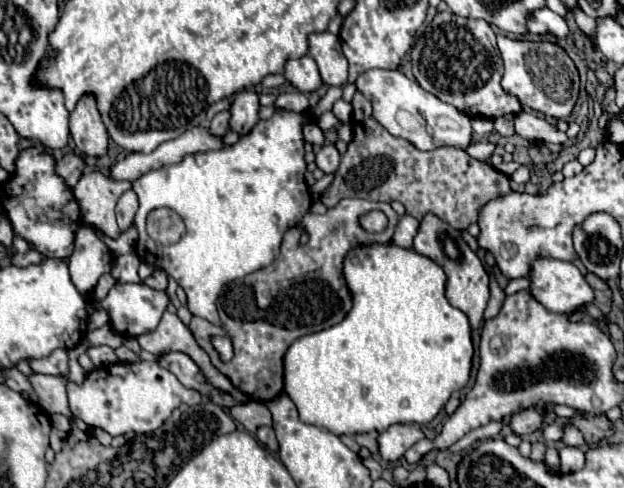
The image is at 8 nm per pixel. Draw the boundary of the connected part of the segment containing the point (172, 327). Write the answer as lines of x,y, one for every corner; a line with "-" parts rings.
164,312
158,328
154,332
146,332
142,336
136,338
140,342
140,346
152,354
162,354
162,352
170,352
170,350
180,350
188,356
192,356
198,366
202,368
204,376
220,390
228,390
232,392
232,382
222,374
218,372
208,354
198,346
198,342
194,340
194,334
190,332
190,328
176,316
176,314
170,314
170,312

